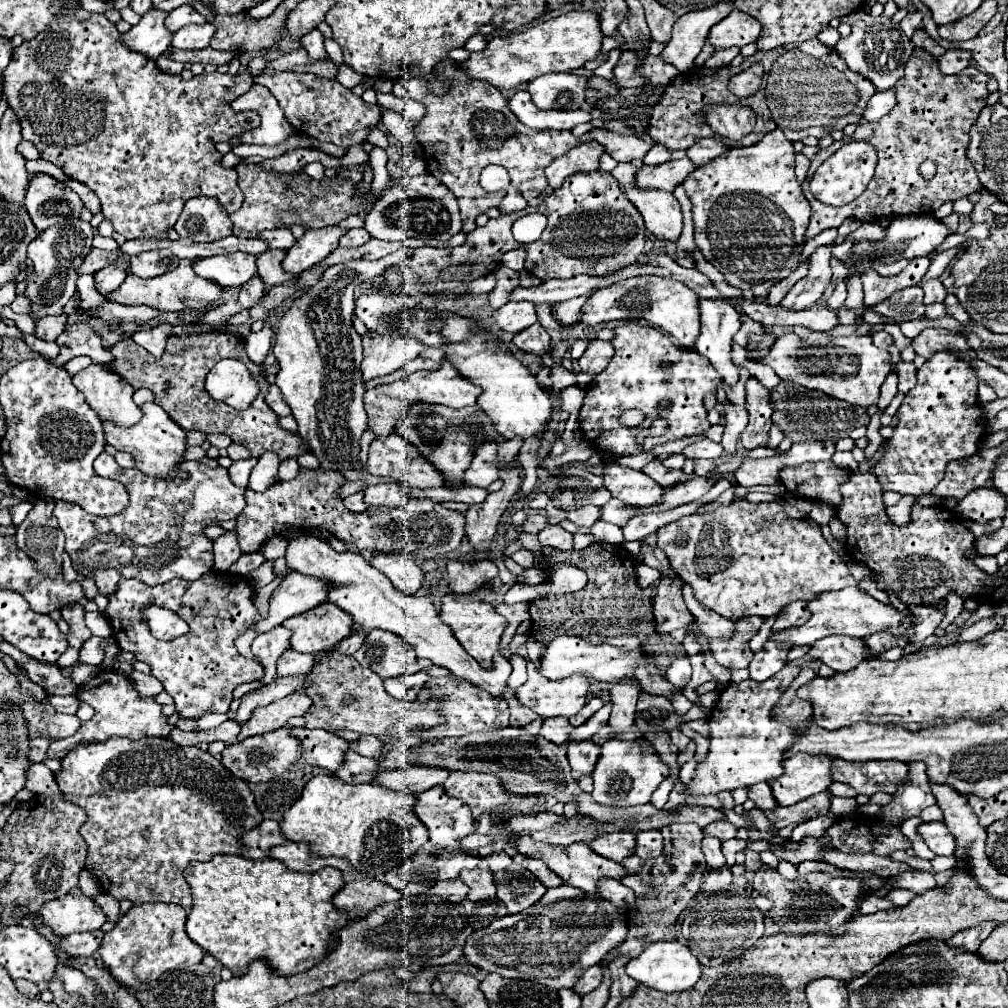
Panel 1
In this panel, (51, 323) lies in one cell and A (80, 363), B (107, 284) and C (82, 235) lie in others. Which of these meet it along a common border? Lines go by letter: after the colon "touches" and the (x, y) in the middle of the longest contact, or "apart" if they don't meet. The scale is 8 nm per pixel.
A: apart
B: apart
C: touches (50, 315)

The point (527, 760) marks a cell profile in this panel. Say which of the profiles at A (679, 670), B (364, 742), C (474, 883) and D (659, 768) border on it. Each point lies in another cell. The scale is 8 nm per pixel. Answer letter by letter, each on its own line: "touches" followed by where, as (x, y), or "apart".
A: apart
B: touches (381, 751)
C: apart
D: touches (615, 805)

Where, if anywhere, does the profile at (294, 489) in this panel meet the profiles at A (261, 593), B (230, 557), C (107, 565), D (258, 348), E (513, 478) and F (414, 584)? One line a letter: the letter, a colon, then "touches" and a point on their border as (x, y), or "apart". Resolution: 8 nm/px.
A: apart
B: touches (238, 541)
C: touches (244, 505)
D: apart
E: touches (464, 526)
F: touches (399, 552)

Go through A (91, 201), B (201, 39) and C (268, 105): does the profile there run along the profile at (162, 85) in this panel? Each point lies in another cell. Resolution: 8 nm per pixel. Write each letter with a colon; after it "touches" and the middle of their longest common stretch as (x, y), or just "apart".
A: touches (91, 190)
B: apart
C: touches (238, 96)

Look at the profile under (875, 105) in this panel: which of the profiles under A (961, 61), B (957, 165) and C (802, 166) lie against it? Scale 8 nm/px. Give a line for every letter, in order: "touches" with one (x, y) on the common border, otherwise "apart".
A: apart
B: touches (888, 112)
C: apart

